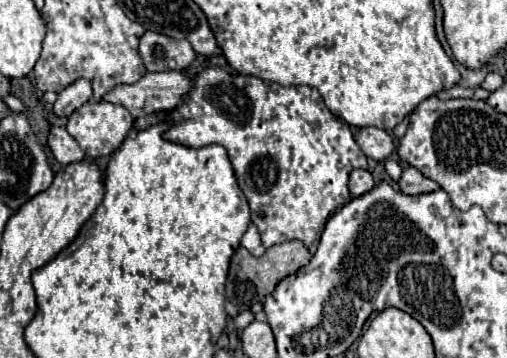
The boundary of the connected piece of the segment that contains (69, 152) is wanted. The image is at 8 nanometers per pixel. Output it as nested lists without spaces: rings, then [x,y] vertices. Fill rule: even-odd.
[[[52,126],[50,128],[50,136],[48,136],[48,146],[52,150],[52,154],[56,156],[56,160],[60,164],[70,164],[70,162],[80,162],[84,158],[82,148],[78,146],[78,142],[66,132],[66,128],[62,126]]]

